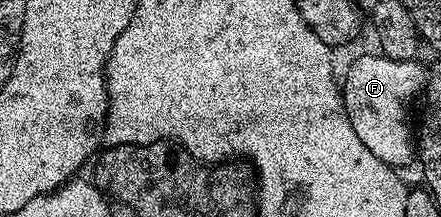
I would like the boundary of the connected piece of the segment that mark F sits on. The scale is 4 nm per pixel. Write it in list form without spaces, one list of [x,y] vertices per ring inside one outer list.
[[[374,55],[375,57],[359,57],[351,65],[351,70],[347,73],[347,78],[342,78],[341,81],[341,92],[343,94],[343,106],[345,111],[349,115],[349,123],[353,123],[353,131],[357,131],[357,139],[361,139],[361,143],[365,143],[365,147],[369,147],[369,151],[373,151],[373,155],[377,155],[379,159],[386,165],[392,167],[400,167],[399,165],[407,165],[417,153],[417,137],[413,132],[413,125],[411,129],[411,104],[415,101],[415,96],[422,94],[425,89],[425,69],[419,66],[418,60],[414,61],[398,61],[397,59],[389,59],[382,55]]]

